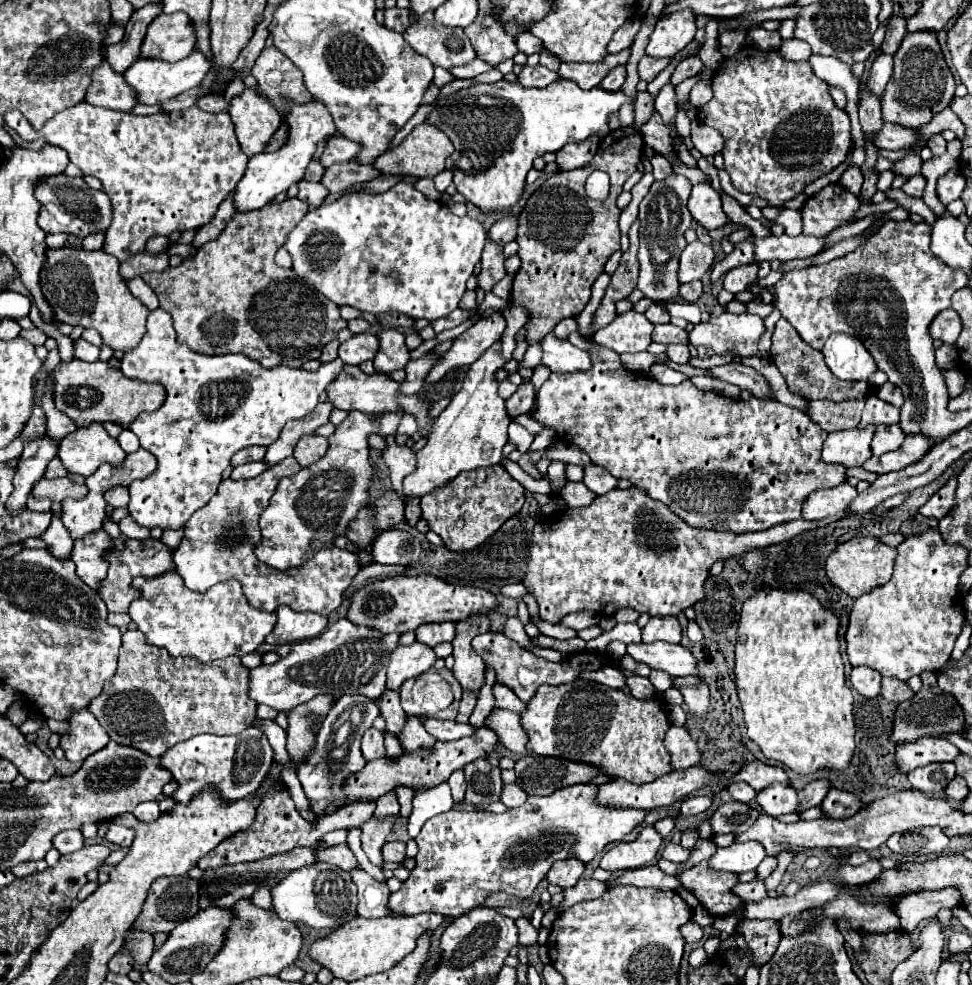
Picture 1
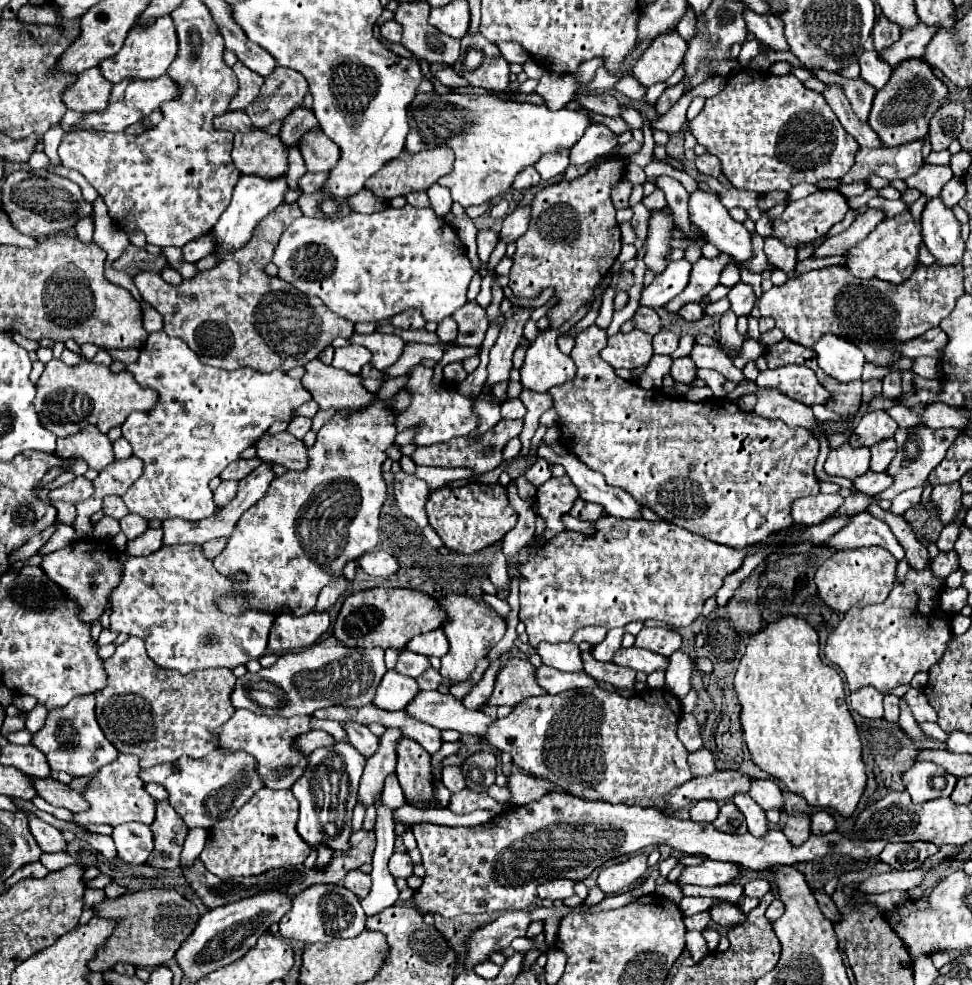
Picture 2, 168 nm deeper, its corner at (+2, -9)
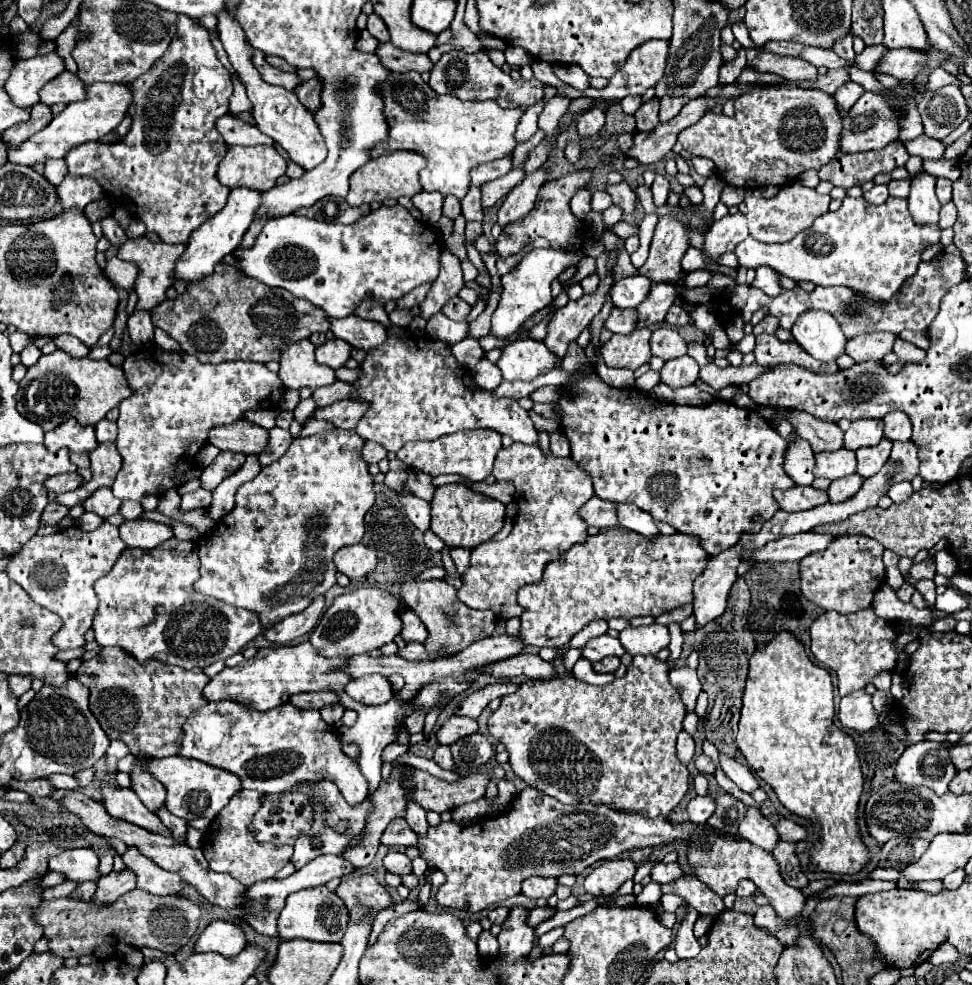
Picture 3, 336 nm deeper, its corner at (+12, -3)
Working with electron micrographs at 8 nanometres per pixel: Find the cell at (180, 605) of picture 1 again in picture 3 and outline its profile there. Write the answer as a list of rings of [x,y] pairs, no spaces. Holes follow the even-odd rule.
[[[176,537],[160,543],[154,549],[124,549],[112,571],[98,579],[94,589],[100,599],[92,629],[96,633],[96,643],[102,647],[122,647],[132,653],[140,663],[148,659],[164,661],[166,665],[178,665],[184,669],[204,669],[214,661],[224,661],[230,655],[246,647],[254,637],[262,633],[260,619],[256,613],[246,609],[228,607],[220,601],[212,601],[194,591],[194,581],[200,577],[198,553],[194,541],[180,541]]]

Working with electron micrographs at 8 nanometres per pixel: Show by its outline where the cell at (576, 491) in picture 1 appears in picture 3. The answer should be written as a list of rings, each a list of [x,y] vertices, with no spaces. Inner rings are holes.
[[[598,497],[588,499],[588,501],[580,507],[578,515],[580,515],[588,525],[598,527],[598,529],[606,529],[606,527],[616,527],[616,525],[618,525],[614,503],[604,501],[604,499],[598,499]]]

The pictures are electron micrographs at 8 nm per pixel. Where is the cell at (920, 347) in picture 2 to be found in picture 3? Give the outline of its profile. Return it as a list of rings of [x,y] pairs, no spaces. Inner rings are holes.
[[[868,333],[868,335],[852,337],[852,339],[848,339],[846,353],[858,363],[870,361],[870,359],[880,361],[884,355],[888,355],[892,351],[896,339],[898,339],[898,335],[894,335],[894,333]]]

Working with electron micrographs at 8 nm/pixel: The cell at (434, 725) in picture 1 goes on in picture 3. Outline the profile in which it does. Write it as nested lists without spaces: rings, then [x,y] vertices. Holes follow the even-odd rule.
[[[302,693],[292,697],[290,703],[300,709],[322,709],[328,705],[340,705],[340,697],[336,693]]]

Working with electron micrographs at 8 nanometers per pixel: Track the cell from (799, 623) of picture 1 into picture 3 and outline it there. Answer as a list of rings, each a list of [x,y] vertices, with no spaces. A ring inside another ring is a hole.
[[[780,631],[770,643],[766,643],[760,651],[754,651],[750,657],[736,743],[756,775],[774,787],[780,803],[792,813],[814,823],[810,869],[856,873],[870,861],[856,825],[858,801],[864,785],[856,743],[846,731],[834,725],[834,687],[830,673],[812,663],[804,645],[788,631]]]

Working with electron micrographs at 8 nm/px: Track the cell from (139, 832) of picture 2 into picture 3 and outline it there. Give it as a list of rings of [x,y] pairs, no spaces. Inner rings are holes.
[[[134,845],[126,849],[122,859],[130,869],[136,869],[138,887],[148,889],[150,893],[174,895],[174,893],[180,893],[180,889],[186,885],[180,877],[176,877],[176,873],[168,873],[156,863],[152,863],[150,859],[146,859]]]

